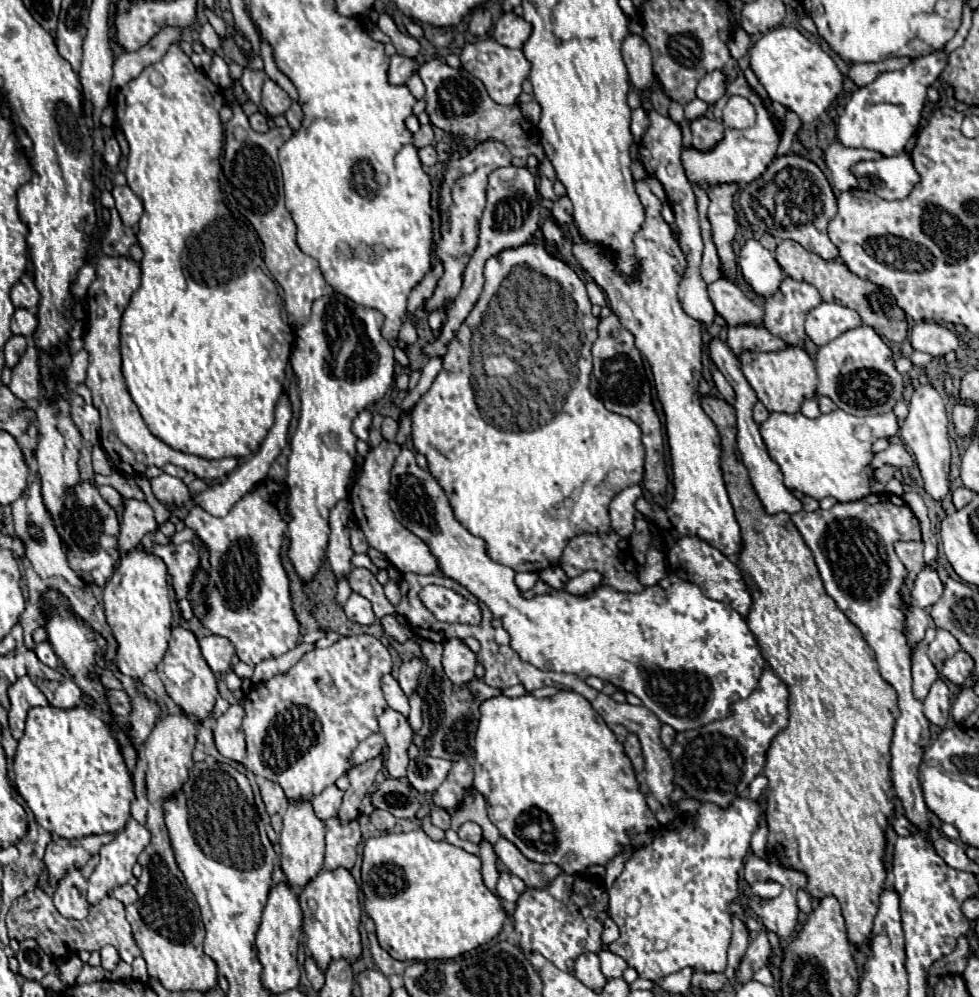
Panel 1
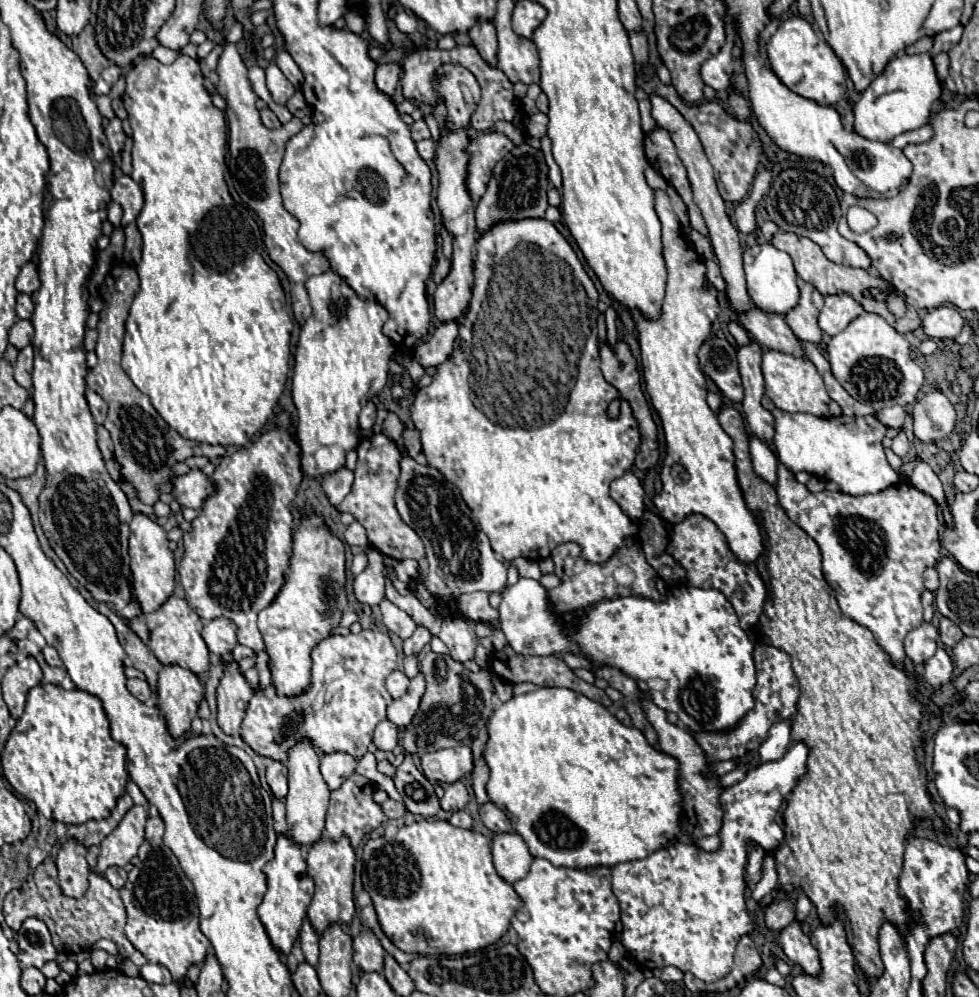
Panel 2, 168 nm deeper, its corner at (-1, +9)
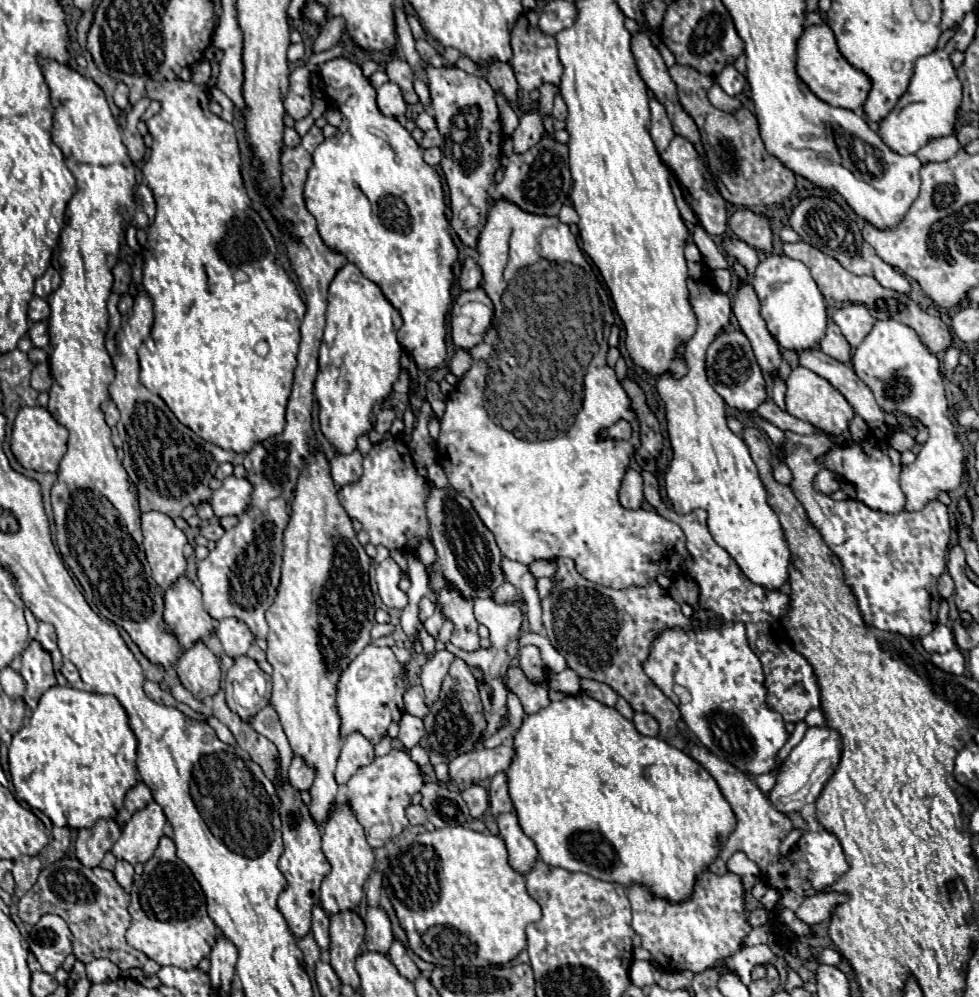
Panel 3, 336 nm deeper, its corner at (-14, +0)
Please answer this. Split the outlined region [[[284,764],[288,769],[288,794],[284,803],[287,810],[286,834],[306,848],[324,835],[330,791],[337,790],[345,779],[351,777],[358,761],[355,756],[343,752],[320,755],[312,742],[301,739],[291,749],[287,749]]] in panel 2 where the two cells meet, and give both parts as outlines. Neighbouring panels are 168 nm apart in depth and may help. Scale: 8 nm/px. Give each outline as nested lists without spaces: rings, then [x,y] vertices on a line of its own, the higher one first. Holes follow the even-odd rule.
[[[301,739],[291,746],[291,749],[287,749],[284,763],[288,769],[288,794],[284,803],[287,810],[286,834],[305,848],[315,844],[324,835],[330,791],[321,775],[321,757],[320,752],[312,746],[312,742],[308,739]]]
[[[334,752],[322,755],[320,759],[320,771],[323,780],[329,787],[329,791],[337,790],[342,786],[345,779],[350,778],[351,774],[357,769],[358,761],[355,756]]]

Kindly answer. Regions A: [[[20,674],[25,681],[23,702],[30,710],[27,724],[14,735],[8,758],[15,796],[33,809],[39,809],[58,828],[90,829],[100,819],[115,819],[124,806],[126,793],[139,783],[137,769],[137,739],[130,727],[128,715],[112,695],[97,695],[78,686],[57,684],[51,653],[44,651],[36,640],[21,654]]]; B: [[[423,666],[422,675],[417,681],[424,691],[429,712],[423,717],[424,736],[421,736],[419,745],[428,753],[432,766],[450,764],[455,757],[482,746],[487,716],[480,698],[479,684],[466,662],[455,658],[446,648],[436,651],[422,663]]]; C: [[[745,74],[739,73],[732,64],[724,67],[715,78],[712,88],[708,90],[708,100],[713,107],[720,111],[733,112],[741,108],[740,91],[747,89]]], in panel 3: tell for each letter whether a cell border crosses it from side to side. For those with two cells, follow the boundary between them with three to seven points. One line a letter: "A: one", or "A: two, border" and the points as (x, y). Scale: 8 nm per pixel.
A: two, border (56, 685), (50, 686), (39, 697), (35, 708), (30, 711)
B: two, border (455, 658), (449, 663), (447, 672), (440, 685), (437, 699), (429, 708)
C: two, border (715, 82), (728, 94), (739, 97)

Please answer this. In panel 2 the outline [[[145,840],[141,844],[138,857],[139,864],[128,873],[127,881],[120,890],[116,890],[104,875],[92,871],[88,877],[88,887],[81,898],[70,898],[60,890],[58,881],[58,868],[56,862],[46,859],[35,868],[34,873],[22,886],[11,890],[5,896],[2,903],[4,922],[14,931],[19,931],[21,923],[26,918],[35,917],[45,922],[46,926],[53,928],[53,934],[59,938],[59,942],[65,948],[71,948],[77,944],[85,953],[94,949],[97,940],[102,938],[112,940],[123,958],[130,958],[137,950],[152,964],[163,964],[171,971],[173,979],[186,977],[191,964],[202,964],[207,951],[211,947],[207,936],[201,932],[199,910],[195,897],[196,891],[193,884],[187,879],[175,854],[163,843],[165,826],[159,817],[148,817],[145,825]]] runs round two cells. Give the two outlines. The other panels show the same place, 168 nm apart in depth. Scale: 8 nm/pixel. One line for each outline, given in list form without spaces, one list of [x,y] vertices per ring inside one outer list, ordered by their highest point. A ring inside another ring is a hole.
[[[160,816],[148,817],[144,832],[145,840],[138,851],[139,864],[128,873],[125,885],[120,888],[120,896],[127,916],[125,936],[135,949],[145,956],[146,960],[152,964],[163,964],[171,971],[173,979],[177,980],[186,977],[191,964],[202,964],[211,945],[200,929],[199,910],[193,884],[183,873],[175,854],[163,843],[165,826]]]
[[[46,859],[35,868],[34,873],[22,886],[11,890],[2,903],[4,922],[14,931],[19,931],[21,923],[26,918],[35,917],[53,928],[53,934],[65,948],[77,944],[85,953],[94,949],[97,940],[102,938],[112,940],[123,958],[130,958],[135,947],[125,936],[124,928],[127,922],[126,909],[120,896],[104,875],[92,871],[88,877],[88,887],[81,898],[70,898],[60,890],[58,868],[56,862]]]

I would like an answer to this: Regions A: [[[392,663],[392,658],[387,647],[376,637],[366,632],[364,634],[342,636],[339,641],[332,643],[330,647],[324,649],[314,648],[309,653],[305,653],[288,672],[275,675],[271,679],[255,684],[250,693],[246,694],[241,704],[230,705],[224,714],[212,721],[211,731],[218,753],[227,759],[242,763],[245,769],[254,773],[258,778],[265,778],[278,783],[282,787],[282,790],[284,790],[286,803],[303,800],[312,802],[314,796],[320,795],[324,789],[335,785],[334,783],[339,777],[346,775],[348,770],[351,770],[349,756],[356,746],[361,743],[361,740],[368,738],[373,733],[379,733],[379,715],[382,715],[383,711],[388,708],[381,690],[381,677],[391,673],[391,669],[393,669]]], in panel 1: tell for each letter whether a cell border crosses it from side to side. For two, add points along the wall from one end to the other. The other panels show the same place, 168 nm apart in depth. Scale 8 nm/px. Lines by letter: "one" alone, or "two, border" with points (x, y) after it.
A: two, border (241, 704), (244, 711), (241, 728), (246, 745), (243, 763)

